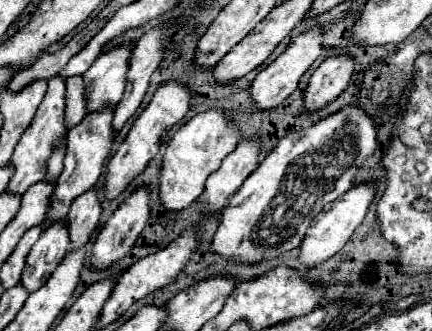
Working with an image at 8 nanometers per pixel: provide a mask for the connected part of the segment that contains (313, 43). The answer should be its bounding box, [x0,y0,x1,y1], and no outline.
[251,29,325,111]

